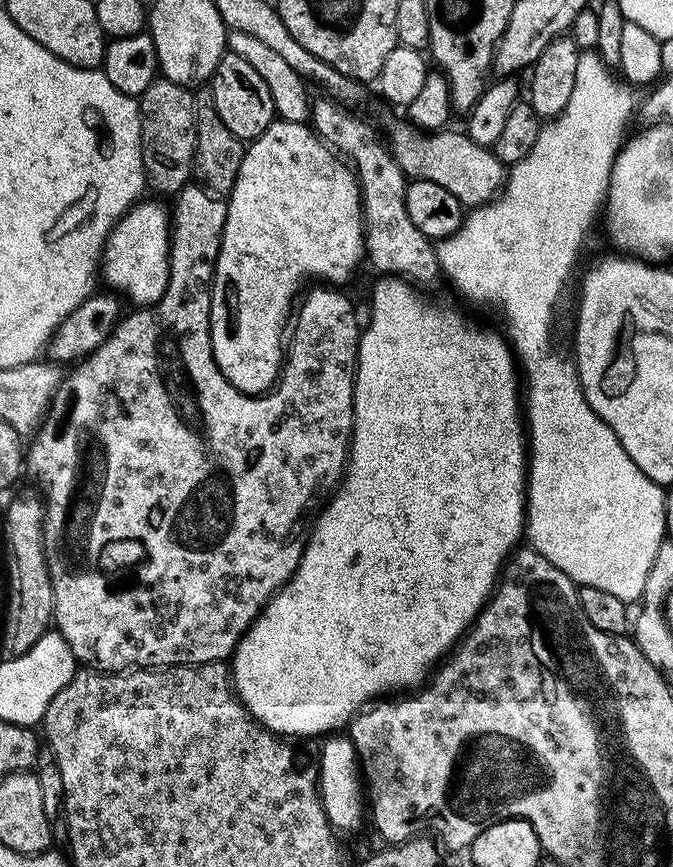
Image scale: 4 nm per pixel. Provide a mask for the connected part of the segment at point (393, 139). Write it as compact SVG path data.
M400 118L389 122L386 143L405 177L438 182L438 186L450 190L450 194L454 194L454 198L458 198L458 202L465 206L479 206L496 199L506 179L505 164L492 153L491 148L483 148L471 140L467 131L448 131L422 132L408 123L407 119Z

